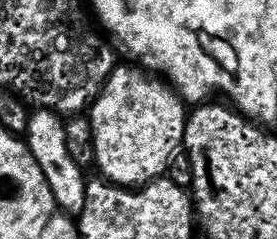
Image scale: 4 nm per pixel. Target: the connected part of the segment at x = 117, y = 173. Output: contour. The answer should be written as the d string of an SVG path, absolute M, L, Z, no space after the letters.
M115 65L110 70L102 90L94 96L88 107L88 118L93 127L92 143L94 143L94 159L109 182L133 189L141 184L159 178L165 172L166 162L176 145L182 143L182 135L186 132L187 108L177 90L169 82L161 78L153 79L149 70L141 66L122 67Z

